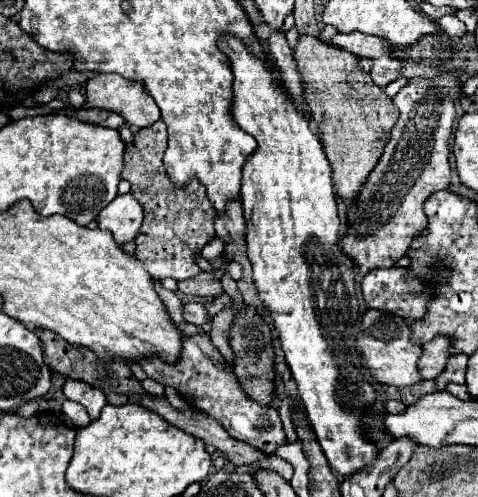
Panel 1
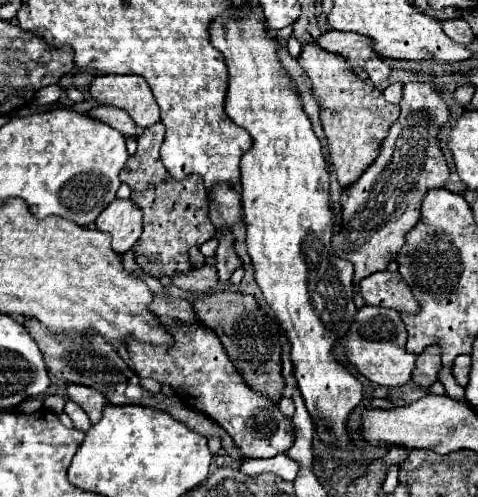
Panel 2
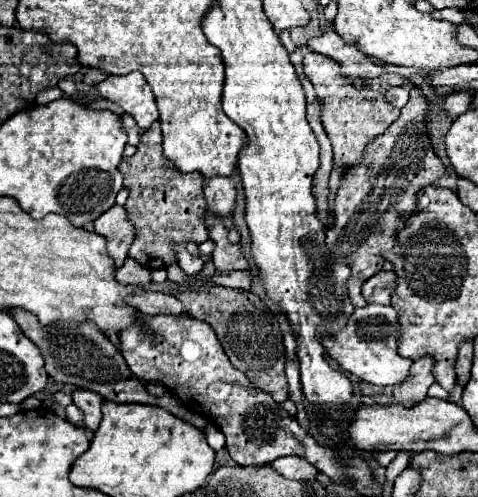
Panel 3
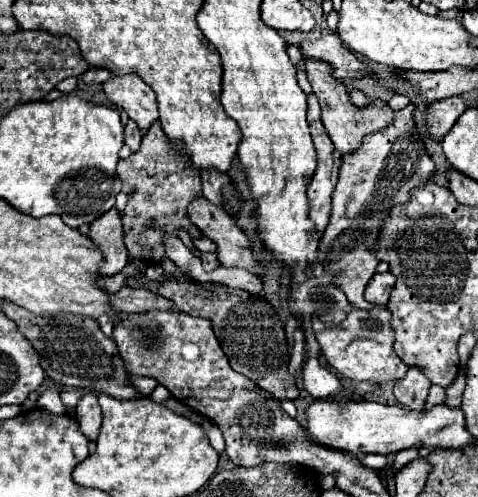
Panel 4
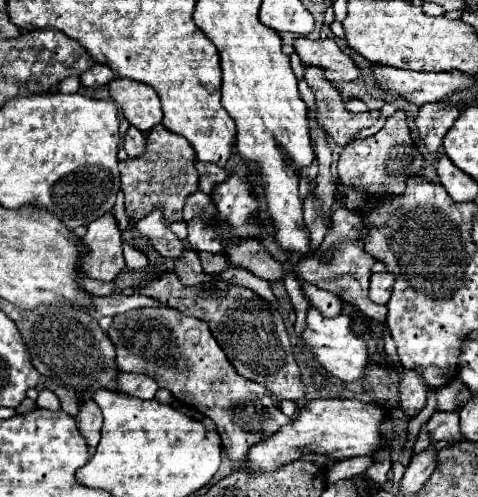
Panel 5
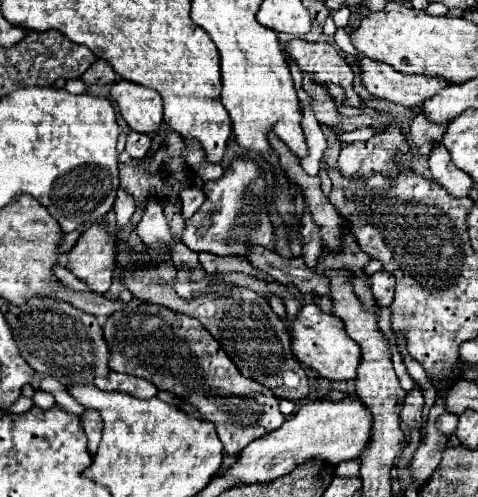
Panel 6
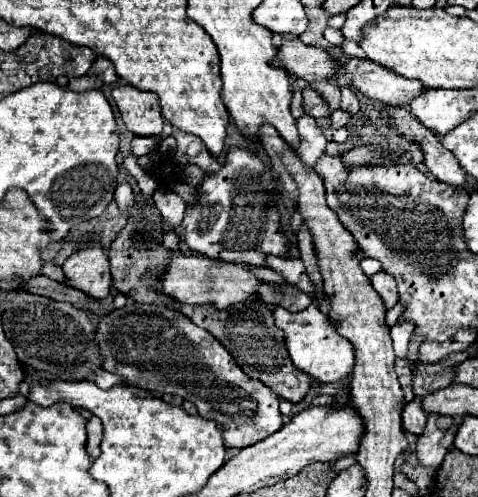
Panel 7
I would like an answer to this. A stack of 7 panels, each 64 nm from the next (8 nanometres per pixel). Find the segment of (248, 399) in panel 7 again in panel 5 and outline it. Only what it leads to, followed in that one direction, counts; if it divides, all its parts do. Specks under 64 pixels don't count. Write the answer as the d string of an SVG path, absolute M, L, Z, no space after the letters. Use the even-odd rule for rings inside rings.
M168 306L140 308L116 314L108 336L116 346L120 372L152 376L160 388L170 390L174 398L208 416L218 428L226 456L238 468L244 468L244 456L248 456L252 444L292 422L262 384L236 374L204 320L184 316Z

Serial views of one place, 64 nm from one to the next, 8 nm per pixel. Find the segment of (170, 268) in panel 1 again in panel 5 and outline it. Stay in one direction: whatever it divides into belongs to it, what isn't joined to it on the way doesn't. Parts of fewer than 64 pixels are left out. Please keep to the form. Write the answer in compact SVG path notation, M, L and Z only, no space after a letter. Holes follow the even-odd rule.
M162 124L154 126L146 136L146 148L136 158L126 158L118 164L120 168L120 182L122 192L126 196L126 214L130 218L126 230L122 232L122 240L130 244L136 250L142 250L144 246L152 246L144 236L138 234L138 220L148 216L152 210L160 208L164 212L166 224L182 220L182 208L186 204L186 198L192 192L198 192L198 170L194 166L196 154L188 140L184 136L176 136L168 132Z

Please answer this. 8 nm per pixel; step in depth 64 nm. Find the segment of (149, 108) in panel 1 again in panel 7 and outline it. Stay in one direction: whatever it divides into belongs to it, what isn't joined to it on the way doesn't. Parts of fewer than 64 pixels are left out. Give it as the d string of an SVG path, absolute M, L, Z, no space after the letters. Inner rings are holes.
M130 84L116 86L112 98L122 114L126 128L136 136L158 136L164 126L158 96L154 92L134 90Z

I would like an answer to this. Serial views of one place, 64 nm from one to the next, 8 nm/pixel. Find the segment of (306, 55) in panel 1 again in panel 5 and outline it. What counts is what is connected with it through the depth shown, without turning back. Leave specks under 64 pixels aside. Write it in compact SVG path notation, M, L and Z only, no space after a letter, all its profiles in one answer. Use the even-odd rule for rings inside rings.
M304 68L304 72L304 78L316 96L318 122L340 148L346 148L356 140L360 130L370 128L380 118L380 110L368 110L362 114L348 112L342 92L332 82L324 80L320 68Z

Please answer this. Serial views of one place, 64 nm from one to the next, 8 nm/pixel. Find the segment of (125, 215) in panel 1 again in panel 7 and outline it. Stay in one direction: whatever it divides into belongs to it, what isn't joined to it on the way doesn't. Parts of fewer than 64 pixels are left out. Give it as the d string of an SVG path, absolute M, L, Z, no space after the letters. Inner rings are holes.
M88 238L62 266L68 276L68 284L90 294L96 300L108 296L112 286L110 276L110 260L106 250Z

